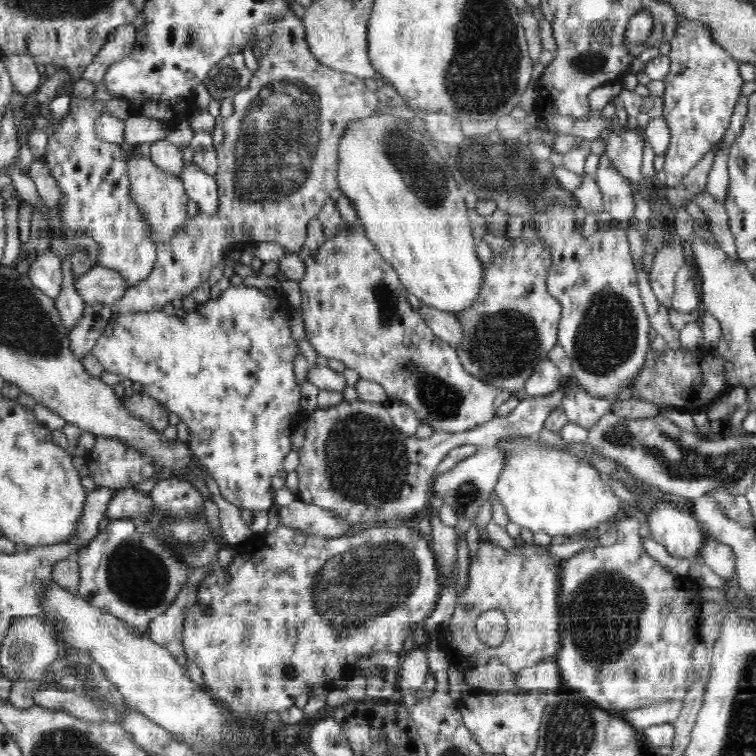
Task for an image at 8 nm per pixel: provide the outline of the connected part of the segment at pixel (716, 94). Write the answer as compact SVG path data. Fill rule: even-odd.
M700 21L677 22L674 38L667 47L666 52L670 59L670 70L664 78L665 91L662 97L663 113L661 114L670 129L671 139L665 156L663 170L666 174L666 184L674 188L722 140L731 123L737 100L744 80L738 71L740 63L721 48L711 38L709 28Z

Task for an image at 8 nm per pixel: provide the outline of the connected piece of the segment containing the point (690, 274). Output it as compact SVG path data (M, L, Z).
M689 265L682 266L675 279L672 308L684 313L694 312L700 304L700 290L696 272Z

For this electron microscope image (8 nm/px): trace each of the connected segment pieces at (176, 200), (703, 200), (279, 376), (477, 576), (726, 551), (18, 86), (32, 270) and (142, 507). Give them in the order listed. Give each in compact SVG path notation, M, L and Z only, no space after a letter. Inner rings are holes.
M136 156L128 159L130 175L130 197L138 206L145 222L151 229L151 238L155 243L166 243L176 235L177 229L189 218L187 214L188 196L179 176L164 173L154 161L147 156Z
M707 189L694 193L691 198L692 203L700 206L700 209L708 215L709 230L713 233L720 249L730 259L740 262L736 240L730 231L729 217L723 204L719 204Z
M244 285L230 286L221 295L213 295L207 301L198 304L196 310L186 313L184 319L175 314L168 315L160 310L126 312L126 314L114 315L104 328L103 334L92 352L92 355L100 361L107 372L124 376L132 382L140 382L143 385L143 390L154 400L157 400L168 412L174 412L174 414L180 416L181 421L185 422L189 428L188 445L191 451L195 454L198 463L205 466L209 476L212 476L212 479L216 482L222 498L230 504L234 504L236 508L252 510L254 516L256 513L270 510L275 502L272 478L274 478L276 472L283 470L284 459L288 452L292 450L290 434L292 434L293 426L290 422L301 410L300 390L302 388L294 373L294 358L301 352L300 346L291 336L289 316L289 303L286 300L281 298L275 300L260 288L250 288Z
M485 539L479 542L475 557L469 560L468 584L464 584L463 593L458 593L455 611L451 618L444 621L439 632L439 648L447 654L450 664L464 668L476 668L489 660L498 658L510 672L518 674L522 668L530 668L542 660L555 658L560 650L560 561L556 561L544 547L527 545L517 549L504 548ZM486 610L501 610L507 618L507 628L500 646L490 648L480 639L475 627L478 616Z
M707 537L700 553L706 566L709 566L723 580L728 582L734 576L735 556L730 546L714 537Z
M28 53L11 54L7 57L6 68L13 82L13 90L27 98L38 90L42 82L36 65L36 61Z
M50 249L40 253L34 264L29 267L28 278L34 287L46 293L52 300L60 296L64 281L68 276L62 273L63 264L58 256Z
M132 488L117 490L108 504L106 516L113 519L135 518L140 522L144 522L144 518L150 518L154 510L152 497L148 493L140 491L132 491Z

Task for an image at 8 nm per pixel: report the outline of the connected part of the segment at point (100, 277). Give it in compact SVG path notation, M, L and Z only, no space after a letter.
M97 265L73 282L85 304L95 302L112 308L127 291L127 281L118 272Z

